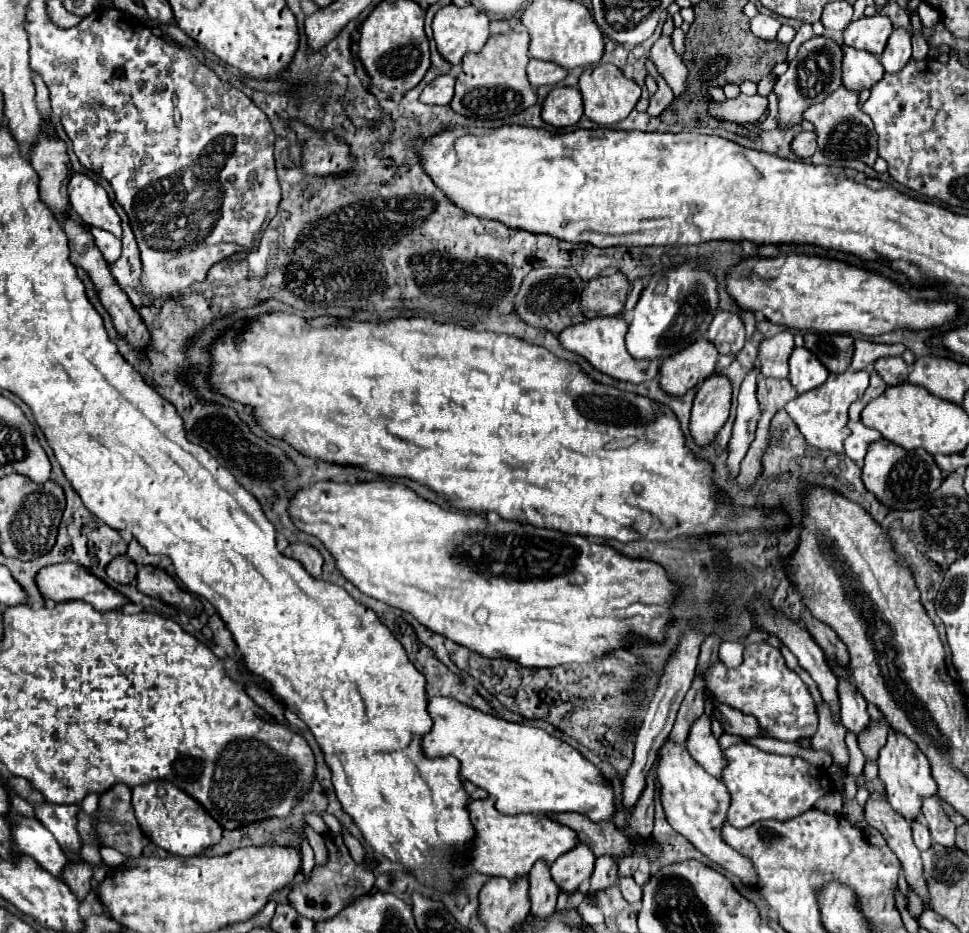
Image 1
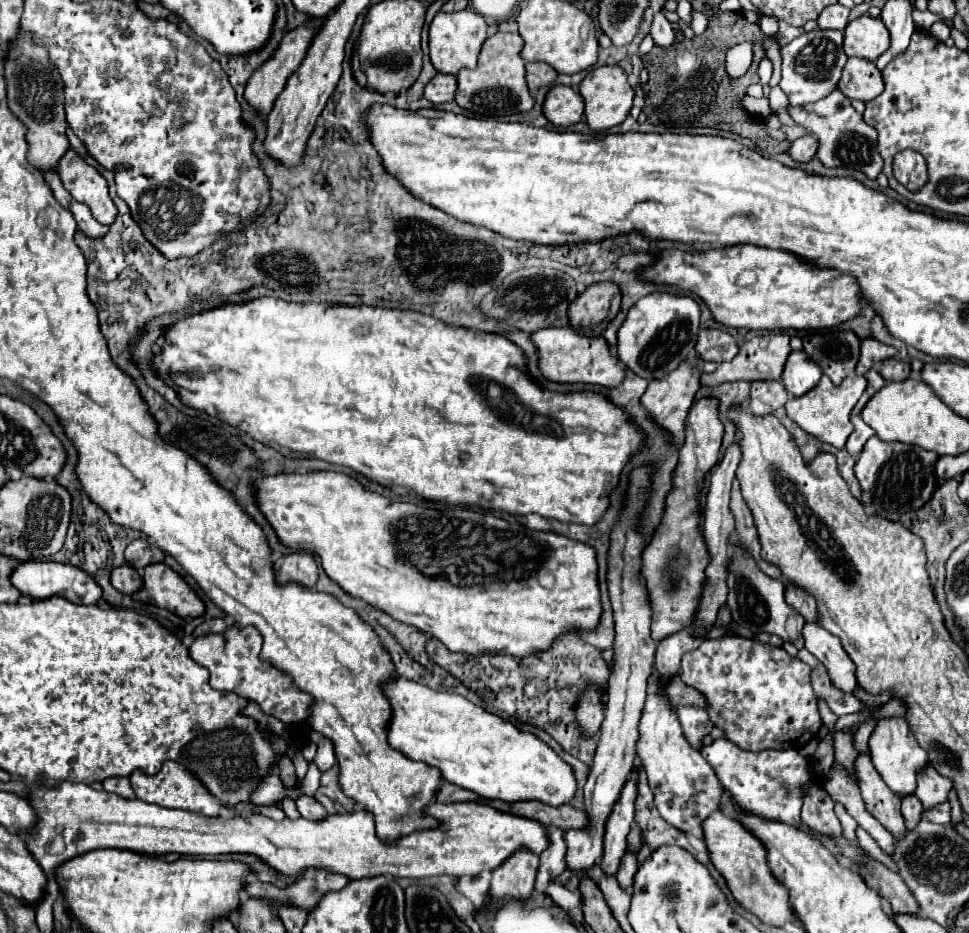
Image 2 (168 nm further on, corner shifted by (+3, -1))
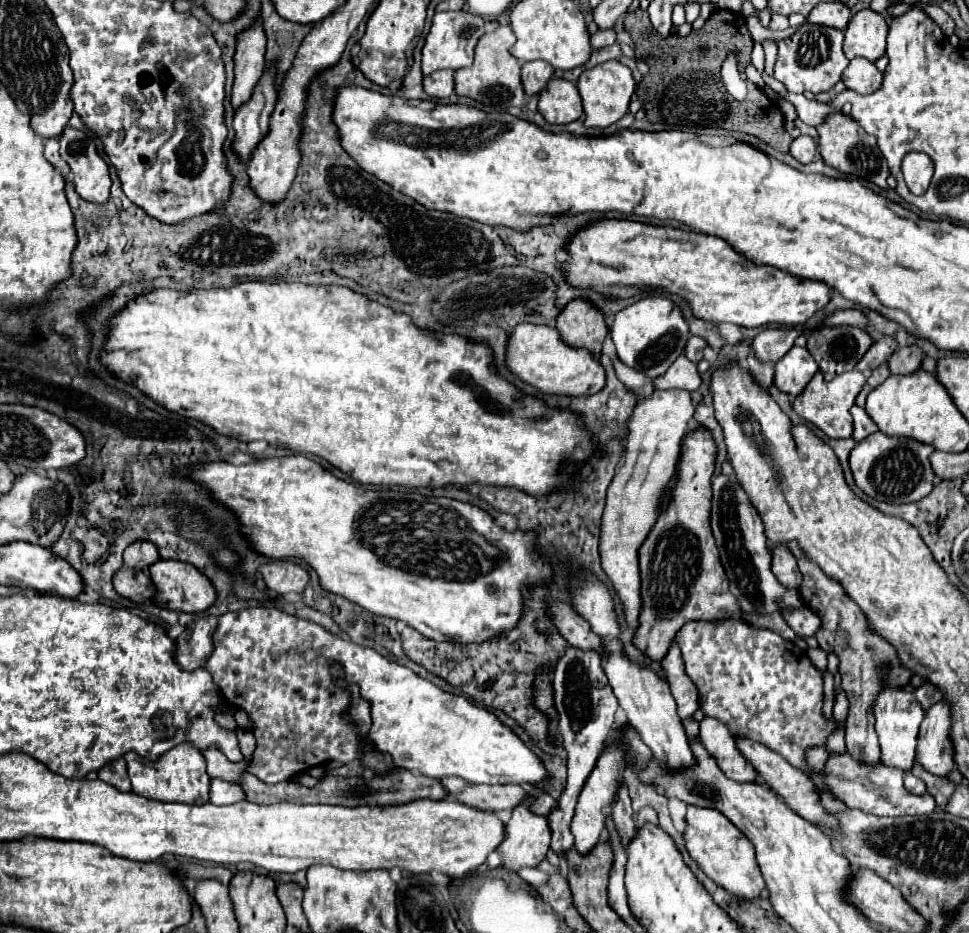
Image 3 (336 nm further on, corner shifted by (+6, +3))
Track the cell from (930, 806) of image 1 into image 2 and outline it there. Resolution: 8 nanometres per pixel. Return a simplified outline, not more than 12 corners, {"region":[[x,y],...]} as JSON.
{"region":[[928,763],[918,773],[924,809],[948,801],[952,781]]}

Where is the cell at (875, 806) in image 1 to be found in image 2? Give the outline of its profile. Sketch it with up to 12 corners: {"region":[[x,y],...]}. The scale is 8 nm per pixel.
{"region":[[854,761],[866,809],[902,837],[900,797],[888,789],[870,761]]}

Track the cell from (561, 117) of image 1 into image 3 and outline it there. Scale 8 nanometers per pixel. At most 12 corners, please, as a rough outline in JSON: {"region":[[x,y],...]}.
{"region":[[553,77],[539,93],[539,113],[555,125],[577,121],[575,83]]}

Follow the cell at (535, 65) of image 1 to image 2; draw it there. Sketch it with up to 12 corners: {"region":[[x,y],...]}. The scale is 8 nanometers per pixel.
{"region":[[526,63],[530,91],[552,85],[558,73],[546,63]]}

